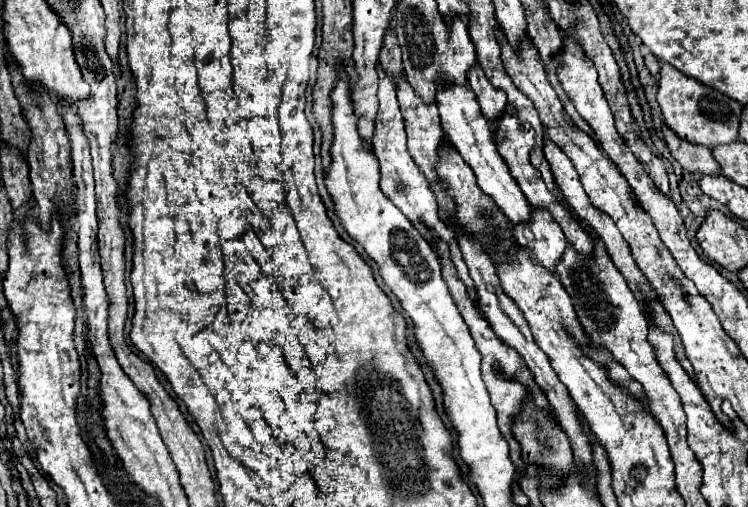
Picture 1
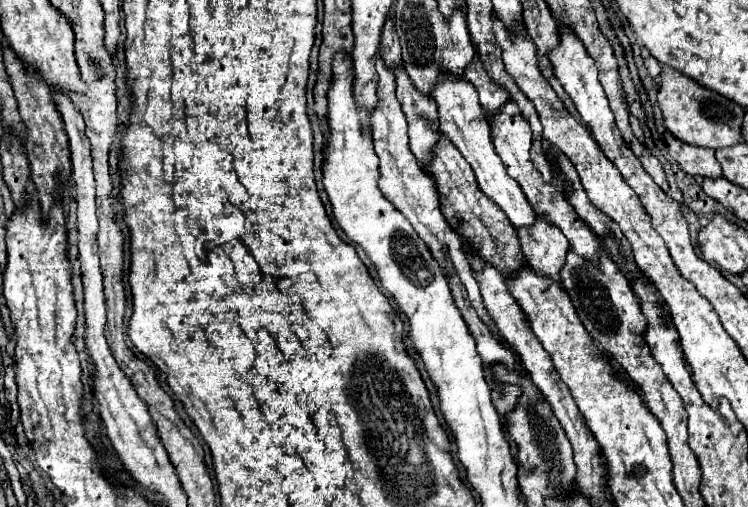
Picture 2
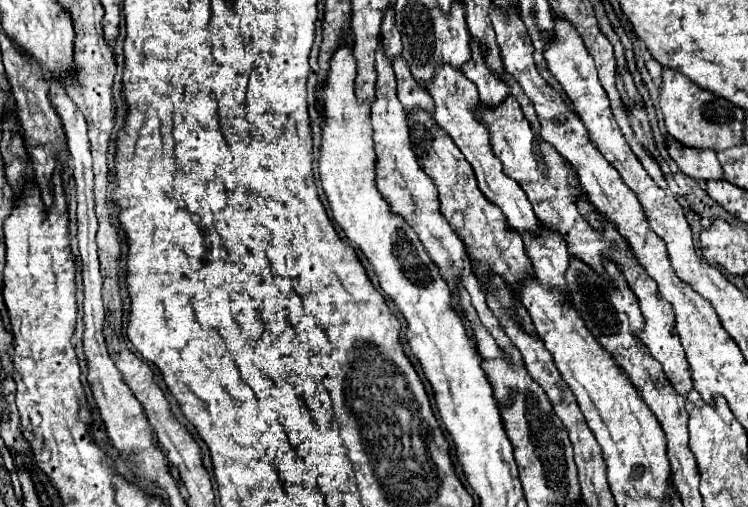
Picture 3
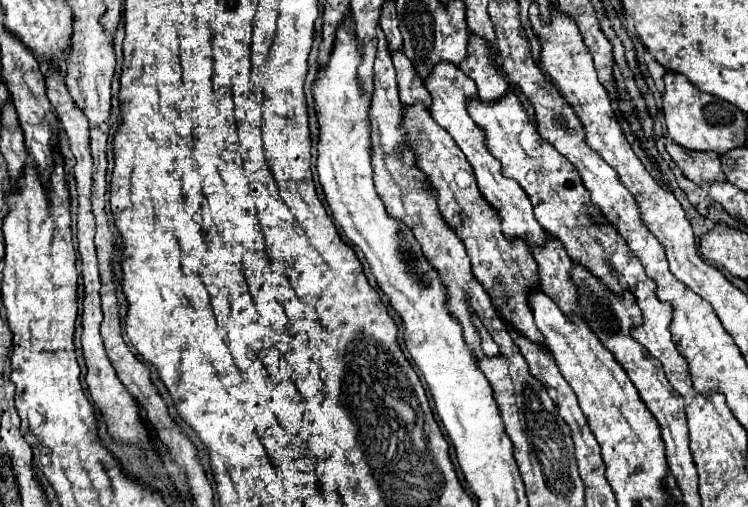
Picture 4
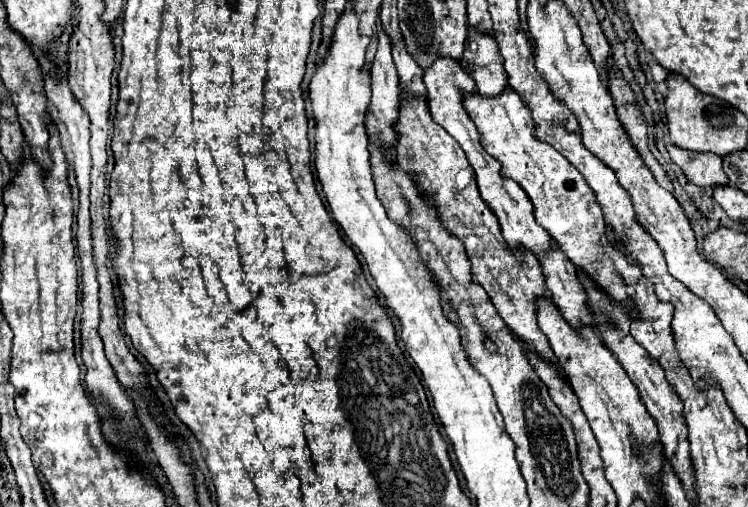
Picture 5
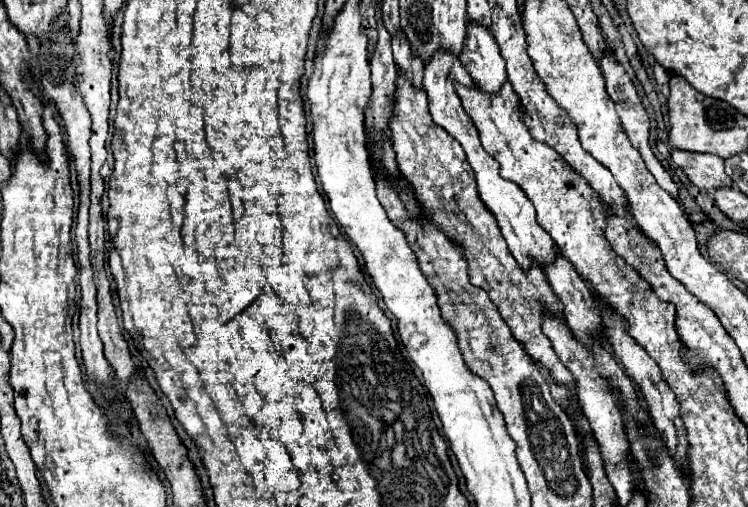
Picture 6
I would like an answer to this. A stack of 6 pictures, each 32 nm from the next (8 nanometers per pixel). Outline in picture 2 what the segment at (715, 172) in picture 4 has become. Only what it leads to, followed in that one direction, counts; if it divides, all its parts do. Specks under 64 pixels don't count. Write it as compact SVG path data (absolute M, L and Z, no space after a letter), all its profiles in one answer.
M670 132L664 134L664 140L668 146L668 154L680 164L680 168L686 174L700 176L700 178L720 178L722 176L722 168L714 156L714 150L682 144Z

